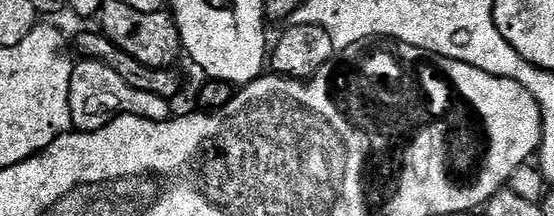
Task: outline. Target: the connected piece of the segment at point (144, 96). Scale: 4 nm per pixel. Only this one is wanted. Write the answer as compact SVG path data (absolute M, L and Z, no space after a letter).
M80 60L72 67L70 116L77 131L101 130L103 126L110 124L115 118L121 118L123 114L133 114L155 122L167 122L174 114L168 106L171 106L169 99L154 96L154 92L142 92L126 84L126 80L122 80L122 76L118 76L118 72L114 72L114 68L110 68L105 62Z

